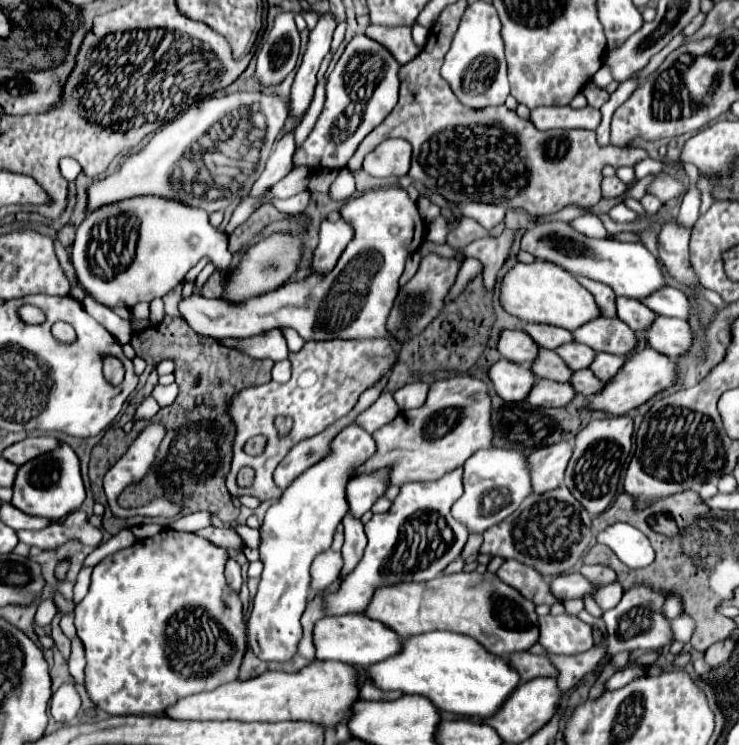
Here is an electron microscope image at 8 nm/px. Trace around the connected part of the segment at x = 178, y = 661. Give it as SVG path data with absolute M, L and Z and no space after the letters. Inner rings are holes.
M166 530L166 532L158 532L154 538L146 538L144 542L136 542L134 546L130 546L126 550L118 550L116 554L106 556L98 566L94 566L90 590L84 596L84 600L80 604L76 604L76 610L74 610L74 626L76 626L78 638L82 640L84 650L86 650L86 662L88 662L86 664L86 692L100 710L104 710L108 714L116 714L116 716L164 714L166 708L174 706L178 700L182 700L190 694L214 690L214 688L238 678L238 668L240 668L242 656L246 652L246 632L244 632L242 602L240 602L238 594L228 588L226 578L224 578L226 562L228 562L228 550L212 544L210 540L206 540L194 532Z

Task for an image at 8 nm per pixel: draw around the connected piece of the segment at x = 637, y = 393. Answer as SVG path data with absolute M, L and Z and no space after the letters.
M646 346L644 350L632 354L632 358L626 360L622 370L604 386L600 394L590 398L590 408L592 410L606 410L610 414L622 416L642 404L646 404L650 398L654 398L658 392L674 386L678 380L678 362L674 358L668 358L654 348Z

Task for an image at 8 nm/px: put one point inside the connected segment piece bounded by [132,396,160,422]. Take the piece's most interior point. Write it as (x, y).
(148, 408)

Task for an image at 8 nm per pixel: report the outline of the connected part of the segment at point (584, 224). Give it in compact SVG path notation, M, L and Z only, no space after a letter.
M581 216L576 218L570 224L576 231L588 237L606 239L611 235L606 231L604 225L596 216Z

